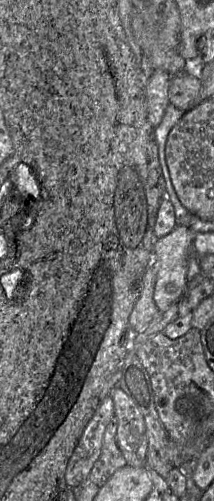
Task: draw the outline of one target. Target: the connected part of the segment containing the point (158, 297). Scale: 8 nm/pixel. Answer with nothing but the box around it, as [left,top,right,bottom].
[153,225,195,311]

